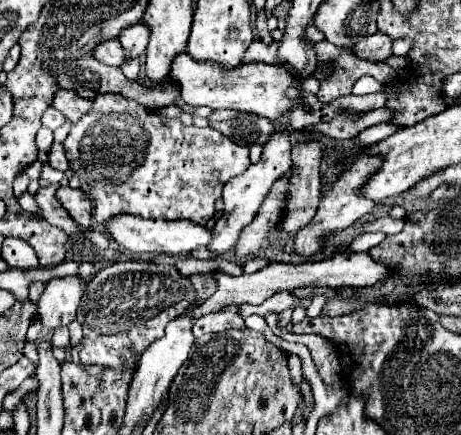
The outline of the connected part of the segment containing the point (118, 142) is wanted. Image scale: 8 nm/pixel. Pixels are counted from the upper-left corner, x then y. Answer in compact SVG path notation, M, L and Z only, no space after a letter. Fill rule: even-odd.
M117 93L97 95L93 111L85 113L85 117L71 127L63 147L71 171L79 177L81 189L93 203L93 219L103 227L107 221L123 213L139 217L189 219L197 225L207 225L215 213L215 201L221 199L223 185L249 167L249 147L233 143L213 127L185 127L179 119L163 119L151 109L141 109L135 101L117 97Z

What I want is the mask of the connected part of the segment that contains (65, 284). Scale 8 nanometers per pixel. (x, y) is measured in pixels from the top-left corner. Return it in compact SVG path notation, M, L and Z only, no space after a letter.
M77 277L49 281L37 309L41 325L51 331L55 331L57 327L69 327L69 323L75 319L75 311L79 307L83 291L85 285Z

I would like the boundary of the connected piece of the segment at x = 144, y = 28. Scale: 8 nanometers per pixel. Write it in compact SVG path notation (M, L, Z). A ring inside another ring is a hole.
M139 21L137 25L127 27L125 31L121 31L119 41L121 41L121 45L127 51L127 59L141 57L145 53L147 41L149 41L149 25L145 25L145 23Z

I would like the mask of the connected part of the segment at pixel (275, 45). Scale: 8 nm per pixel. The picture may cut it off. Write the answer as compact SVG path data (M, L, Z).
M253 39L253 43L247 47L245 55L241 57L241 63L251 63L251 61L263 61L263 63L273 63L277 65L277 51L279 51L279 41L265 43L261 39Z

